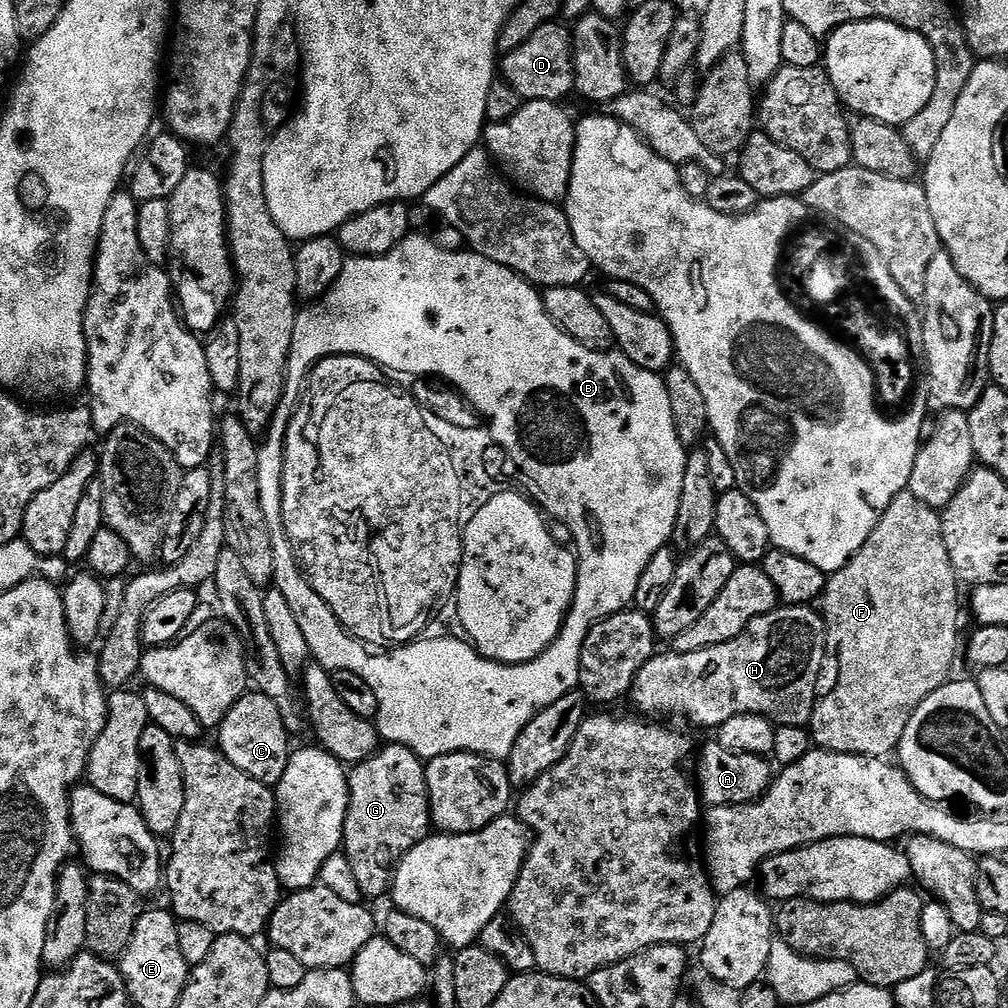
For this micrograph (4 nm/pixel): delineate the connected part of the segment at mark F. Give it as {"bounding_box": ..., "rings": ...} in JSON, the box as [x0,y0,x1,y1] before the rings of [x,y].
{"bounding_box":[810,490,962,758],"rings":[[[905,490],[902,494],[898,494],[898,498],[894,498],[890,502],[890,506],[886,506],[878,526],[874,526],[870,538],[866,538],[866,542],[860,547],[858,554],[854,554],[854,558],[850,558],[850,562],[846,562],[846,566],[842,566],[836,572],[831,573],[828,576],[828,584],[824,588],[822,597],[824,631],[831,647],[832,644],[836,647],[837,668],[836,685],[825,696],[823,693],[817,699],[812,711],[810,731],[813,745],[817,749],[873,758],[891,757],[891,752],[893,755],[899,749],[900,739],[902,734],[906,734],[906,726],[910,722],[914,710],[918,710],[918,706],[922,706],[922,702],[927,696],[934,694],[934,690],[938,690],[944,684],[949,683],[950,677],[953,675],[951,672],[952,663],[956,660],[956,647],[959,644],[961,647],[962,644],[962,636],[960,640],[960,592],[956,587],[958,587],[956,571],[950,562],[950,554],[946,554],[946,542],[942,538],[940,512],[930,507],[926,502],[918,502],[918,498],[914,498],[914,494],[910,491]]]}

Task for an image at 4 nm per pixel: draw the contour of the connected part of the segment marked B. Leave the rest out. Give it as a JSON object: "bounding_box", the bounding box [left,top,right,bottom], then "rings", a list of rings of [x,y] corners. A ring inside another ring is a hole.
{"bounding_box":[258,234,689,762],"rings":[[[409,234],[401,244],[394,246],[394,250],[390,250],[385,256],[358,256],[345,259],[342,270],[336,276],[336,281],[329,286],[328,291],[319,300],[309,303],[297,311],[292,331],[292,345],[288,355],[288,375],[284,377],[284,397],[280,399],[280,404],[273,412],[271,420],[268,421],[268,426],[264,429],[262,439],[258,444],[258,498],[262,502],[262,514],[266,514],[266,526],[270,530],[270,542],[274,546],[272,584],[282,594],[282,598],[286,598],[290,611],[294,614],[294,619],[297,620],[298,626],[302,626],[302,634],[306,638],[306,646],[311,659],[322,665],[327,672],[350,670],[354,674],[366,678],[366,686],[370,686],[370,690],[374,690],[374,698],[378,698],[378,710],[374,717],[374,723],[381,739],[389,744],[406,746],[414,755],[419,756],[425,762],[455,752],[472,752],[476,756],[487,756],[490,760],[507,761],[510,750],[514,750],[514,742],[518,738],[518,734],[522,734],[522,730],[526,730],[529,722],[542,710],[546,710],[546,706],[550,706],[550,702],[558,702],[558,698],[579,689],[582,642],[586,642],[586,634],[590,634],[590,630],[599,620],[605,620],[606,617],[615,612],[625,611],[635,601],[638,578],[642,578],[642,570],[646,570],[650,558],[654,558],[654,554],[658,554],[658,550],[671,541],[674,518],[678,518],[678,502],[682,498],[682,477],[686,475],[689,449],[685,448],[683,442],[678,438],[678,430],[674,430],[674,414],[670,411],[670,398],[666,395],[663,375],[650,370],[642,370],[642,366],[634,366],[634,362],[630,362],[630,358],[626,358],[624,353],[619,350],[604,351],[608,350],[597,350],[595,347],[580,343],[572,336],[567,336],[550,318],[550,314],[546,314],[543,295],[514,270],[510,270],[498,262],[490,262],[490,258],[480,256],[471,250],[447,252],[437,248],[436,243],[427,235]],[[350,352],[369,352],[370,360],[384,360],[392,368],[404,367],[429,374],[442,374],[448,380],[449,385],[459,385],[462,394],[472,396],[473,405],[480,404],[484,407],[485,414],[492,416],[492,429],[495,437],[500,442],[506,442],[511,456],[516,456],[516,461],[531,474],[532,480],[542,482],[546,486],[548,504],[552,504],[552,511],[558,513],[559,516],[564,516],[564,521],[568,527],[568,536],[570,540],[573,540],[571,543],[574,545],[576,553],[576,593],[572,599],[572,607],[568,610],[568,616],[564,619],[564,625],[560,628],[560,633],[538,658],[525,664],[500,664],[497,660],[487,660],[485,656],[481,656],[464,638],[457,643],[453,643],[451,638],[434,638],[433,640],[416,638],[411,642],[404,643],[402,643],[401,638],[390,638],[385,641],[369,640],[365,644],[364,641],[356,639],[340,625],[334,610],[330,610],[330,606],[322,600],[307,580],[283,526],[284,442],[288,424],[296,405],[300,402],[302,389],[305,387],[309,372],[320,360],[324,360],[328,356],[348,355]]]}

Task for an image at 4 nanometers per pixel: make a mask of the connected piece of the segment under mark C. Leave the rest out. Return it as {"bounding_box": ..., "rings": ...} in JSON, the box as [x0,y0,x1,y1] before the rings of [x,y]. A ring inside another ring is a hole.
{"bounding_box":[218,690,290,786],"rings":[[[252,690],[237,702],[218,726],[220,752],[230,763],[238,766],[250,778],[269,786],[276,786],[286,770],[290,747],[290,733],[282,722],[278,706],[266,694]]]}

